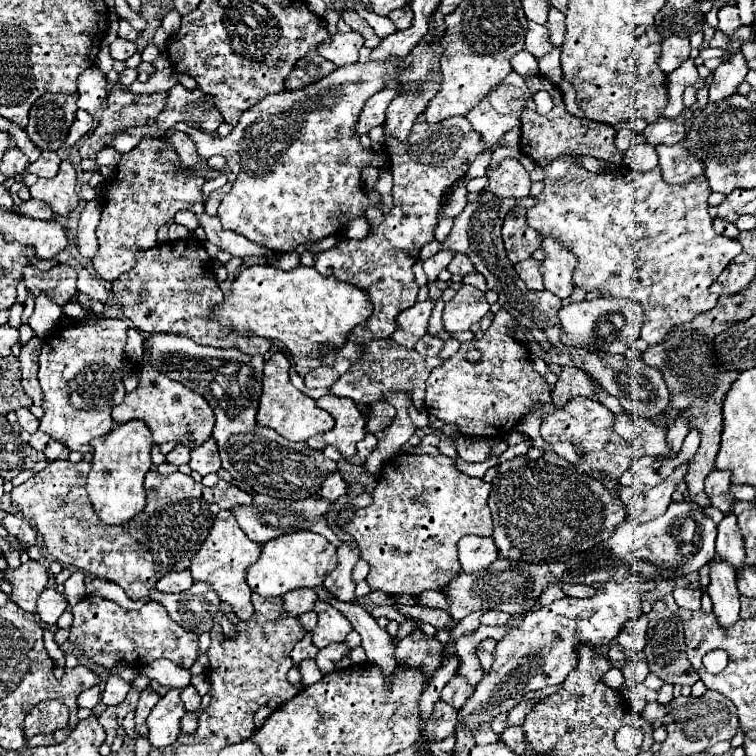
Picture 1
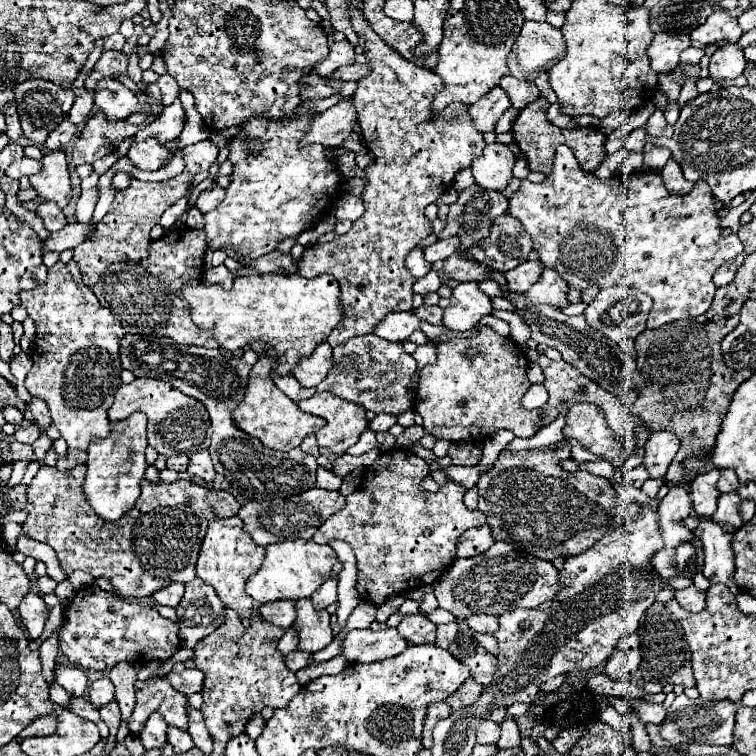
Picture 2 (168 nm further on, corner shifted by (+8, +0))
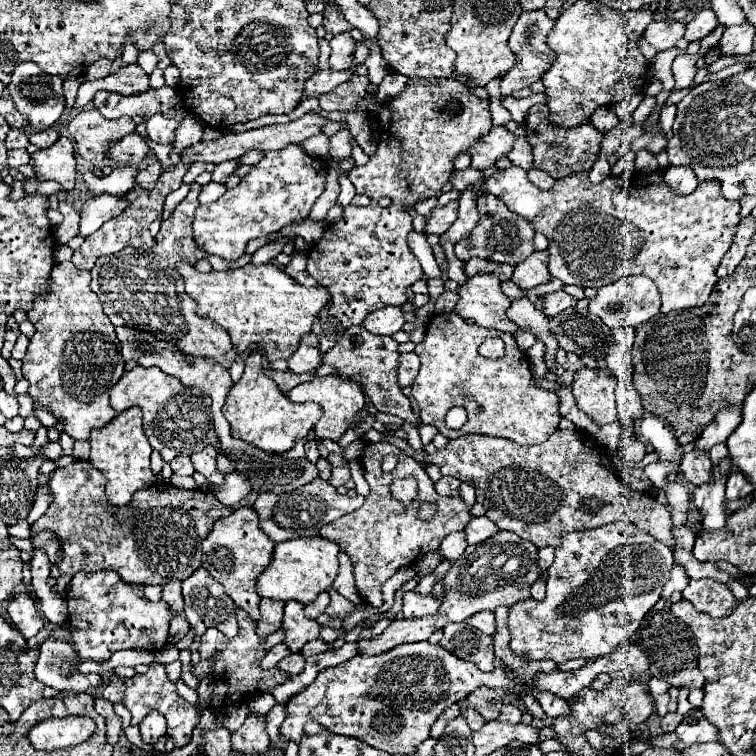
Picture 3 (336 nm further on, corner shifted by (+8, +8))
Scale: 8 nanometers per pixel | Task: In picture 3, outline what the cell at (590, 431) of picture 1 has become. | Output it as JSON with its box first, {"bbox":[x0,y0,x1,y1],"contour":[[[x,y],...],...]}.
{"bbox":[573,367,617,425],"contour":[[[589,367],[575,371],[573,395],[575,395],[579,409],[587,413],[597,425],[613,423],[617,419],[613,373],[595,371]]]}

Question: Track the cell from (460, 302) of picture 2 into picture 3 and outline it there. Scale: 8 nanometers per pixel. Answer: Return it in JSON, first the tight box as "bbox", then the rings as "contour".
{"bbox":[455,275,517,333],"contour":[[[475,275],[459,289],[455,313],[463,319],[473,319],[481,327],[513,333],[517,329],[505,315],[511,299],[501,291],[501,281],[495,275]]]}

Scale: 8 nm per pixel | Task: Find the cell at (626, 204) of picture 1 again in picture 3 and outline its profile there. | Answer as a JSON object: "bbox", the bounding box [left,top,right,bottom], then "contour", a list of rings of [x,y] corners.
{"bbox":[483,165,741,313],"contour":[[[511,165],[487,177],[483,191],[503,199],[513,213],[531,221],[535,231],[549,239],[549,273],[553,277],[561,279],[563,283],[599,289],[619,277],[647,275],[657,283],[663,295],[663,313],[673,309],[701,307],[707,303],[713,285],[717,283],[715,269],[719,259],[723,259],[727,247],[731,247],[735,227],[741,221],[739,201],[725,199],[721,195],[719,181],[703,181],[695,193],[681,197],[671,195],[671,189],[667,183],[663,183],[661,173],[641,173],[641,177],[637,173],[631,177],[611,175],[599,185],[593,185],[585,173],[573,173],[555,181],[549,191],[541,191],[527,179],[525,169]]]}

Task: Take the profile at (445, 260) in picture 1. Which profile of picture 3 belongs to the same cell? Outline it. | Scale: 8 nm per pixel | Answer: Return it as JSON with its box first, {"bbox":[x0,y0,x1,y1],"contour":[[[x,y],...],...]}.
{"bbox":[445,187,479,241],"contour":[[[467,187],[461,197],[459,197],[459,217],[457,221],[449,227],[449,231],[445,233],[445,237],[449,241],[459,241],[459,239],[465,239],[473,229],[475,229],[475,223],[479,219],[479,211],[477,211],[477,203],[475,203],[477,195],[475,195],[475,189],[473,187]]]}

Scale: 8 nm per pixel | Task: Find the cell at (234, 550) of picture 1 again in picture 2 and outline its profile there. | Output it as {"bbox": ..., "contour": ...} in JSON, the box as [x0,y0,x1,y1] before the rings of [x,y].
{"bbox":[195,515,265,627],"contour":[[[237,515],[229,517],[229,519],[213,519],[209,523],[207,535],[203,539],[199,559],[197,559],[197,565],[195,565],[195,573],[201,581],[215,587],[223,605],[237,611],[237,615],[241,617],[241,623],[245,627],[249,627],[249,617],[251,617],[251,611],[253,611],[255,603],[245,593],[245,581],[261,567],[265,549],[255,545],[253,539],[241,529],[243,529],[243,523]]]}

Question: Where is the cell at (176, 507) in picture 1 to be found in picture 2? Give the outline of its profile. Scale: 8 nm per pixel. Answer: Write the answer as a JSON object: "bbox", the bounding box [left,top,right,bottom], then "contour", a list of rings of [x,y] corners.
{"bbox":[23,465,241,599],"contour":[[[41,465],[39,473],[27,485],[27,503],[33,509],[23,523],[23,531],[35,541],[51,545],[65,573],[81,569],[93,577],[109,579],[123,599],[149,597],[159,587],[175,581],[189,583],[195,577],[195,561],[209,519],[215,513],[233,517],[241,507],[229,491],[201,487],[185,479],[177,479],[175,483],[151,483],[143,479],[141,497],[135,507],[119,521],[109,523],[99,519],[87,499],[83,499],[83,479],[85,465],[69,471]]]}

